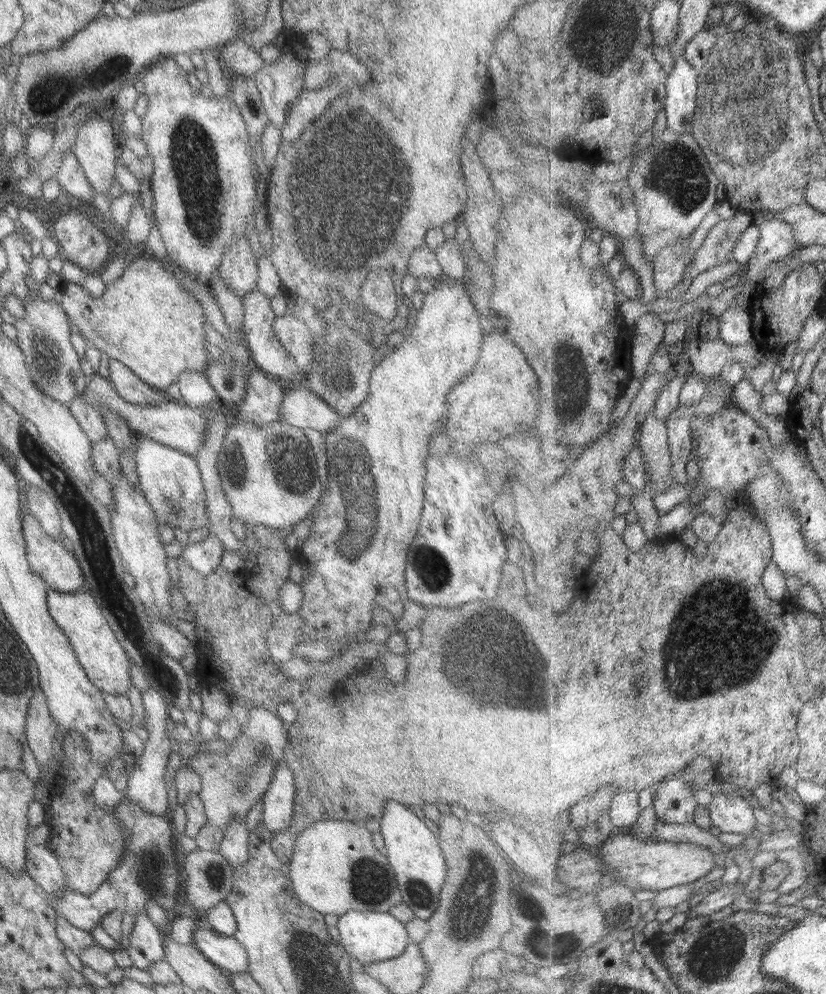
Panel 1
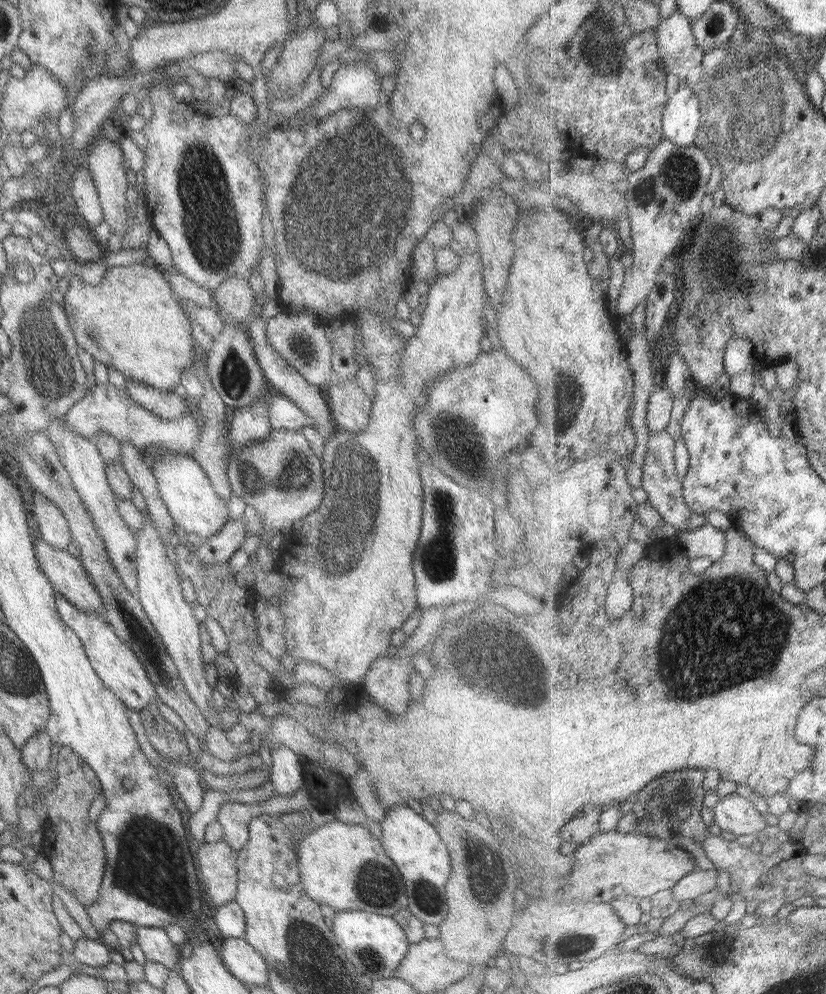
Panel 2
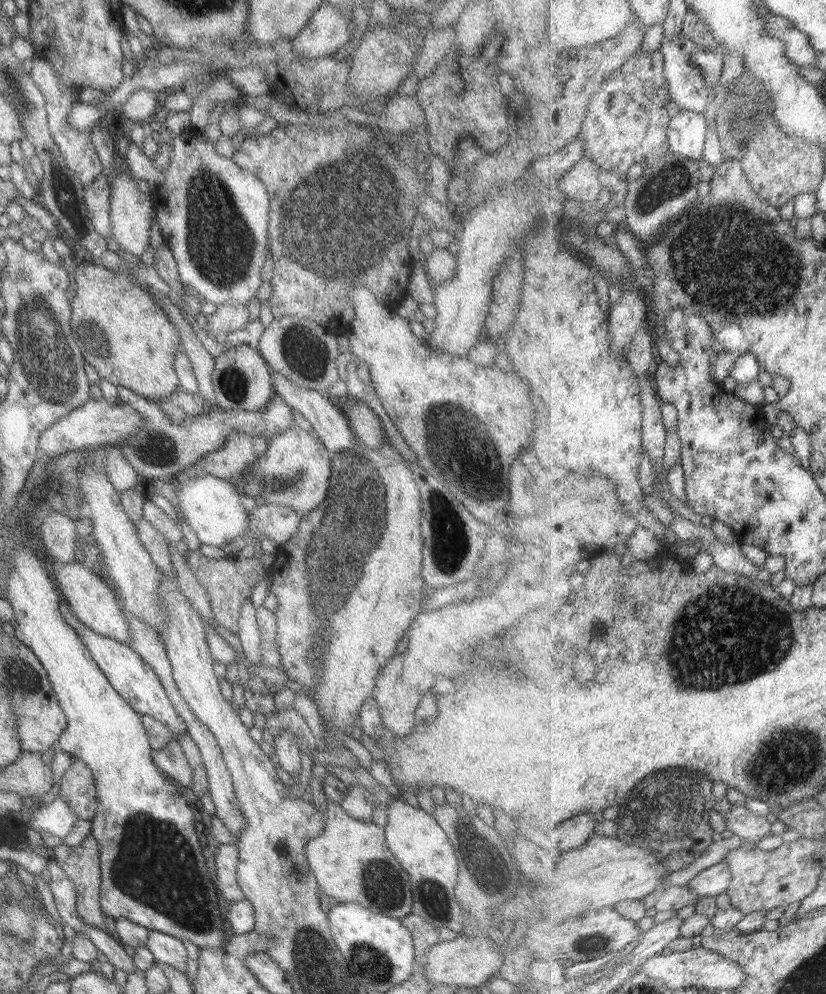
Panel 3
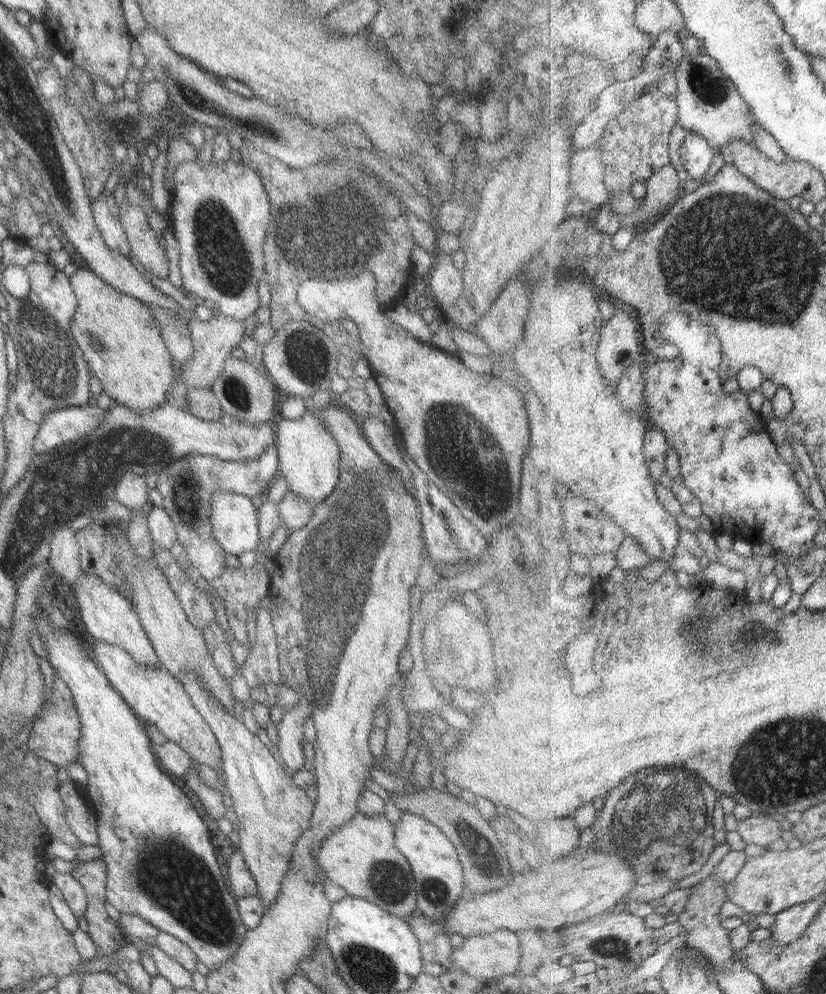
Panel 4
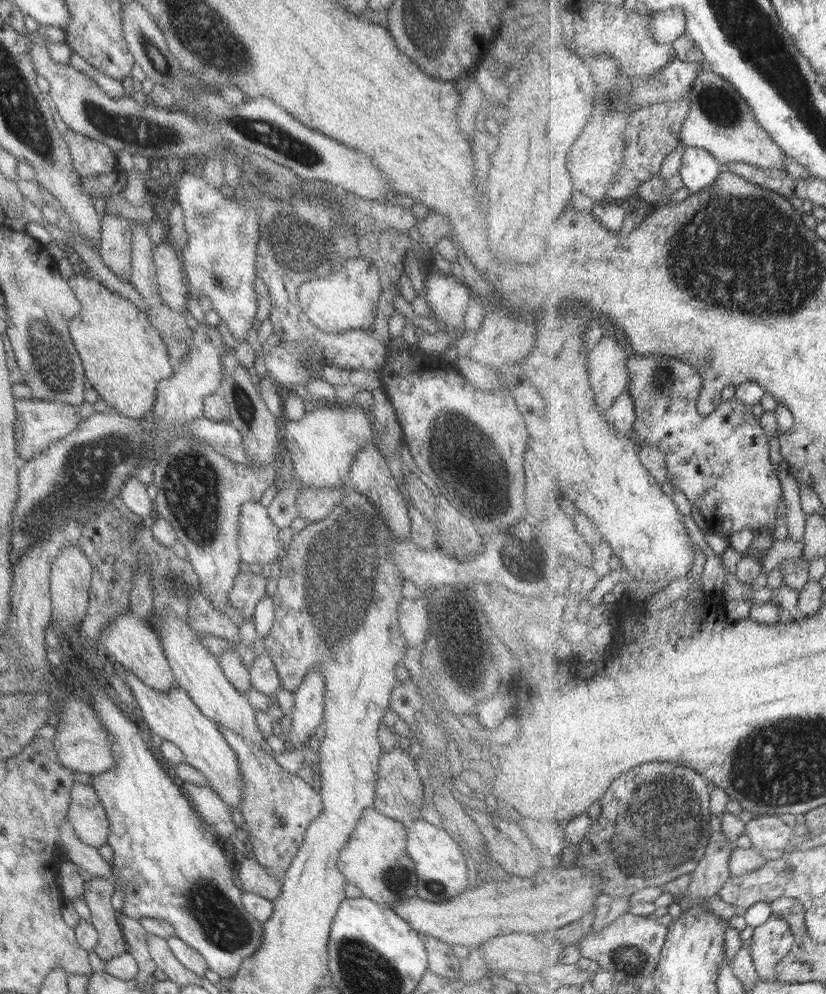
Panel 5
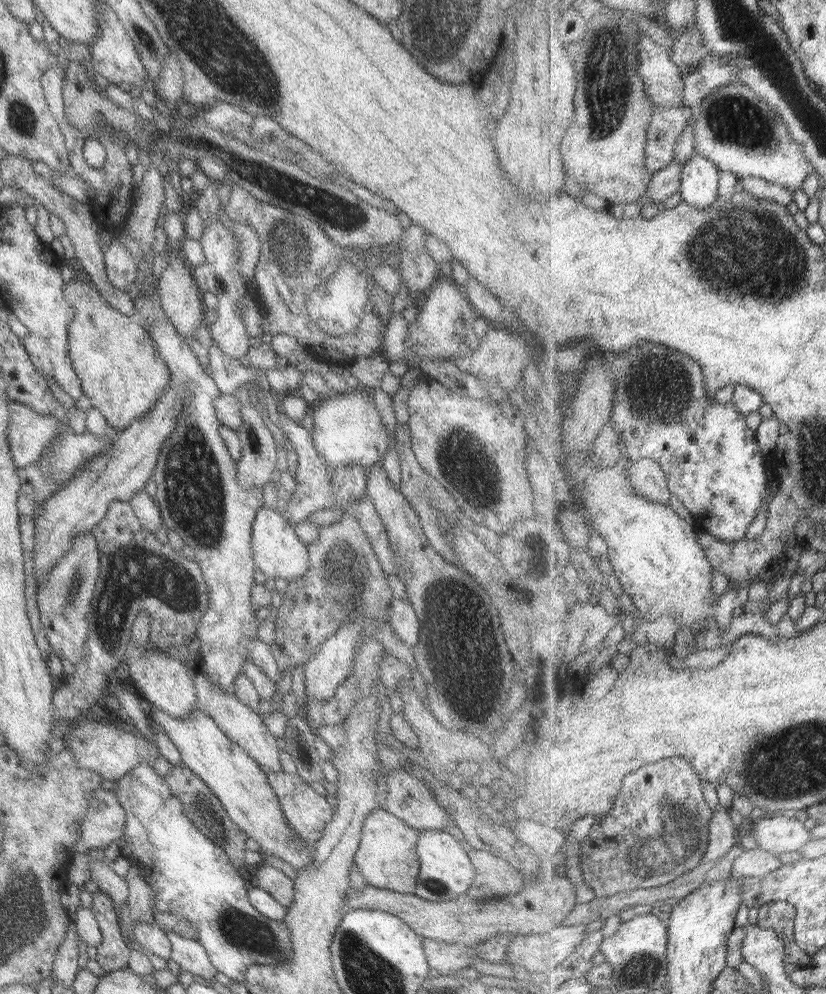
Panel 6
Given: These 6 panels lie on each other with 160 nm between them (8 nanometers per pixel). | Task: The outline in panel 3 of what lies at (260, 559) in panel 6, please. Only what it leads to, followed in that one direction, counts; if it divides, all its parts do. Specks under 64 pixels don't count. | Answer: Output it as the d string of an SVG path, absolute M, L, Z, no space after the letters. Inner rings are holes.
M206 474L180 482L180 486L175 488L175 493L178 502L176 510L181 511L183 519L201 544L222 548L245 532L248 525L248 512L241 506L236 485Z

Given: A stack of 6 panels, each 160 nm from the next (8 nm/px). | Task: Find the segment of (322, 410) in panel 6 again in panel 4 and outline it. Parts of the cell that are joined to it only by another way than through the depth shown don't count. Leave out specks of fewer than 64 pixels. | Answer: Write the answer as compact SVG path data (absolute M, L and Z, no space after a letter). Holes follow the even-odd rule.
M306 411L298 419L276 419L273 424L274 442L277 455L275 478L284 478L287 491L303 500L318 503L322 501L337 484L339 453L334 438L318 419L317 415Z

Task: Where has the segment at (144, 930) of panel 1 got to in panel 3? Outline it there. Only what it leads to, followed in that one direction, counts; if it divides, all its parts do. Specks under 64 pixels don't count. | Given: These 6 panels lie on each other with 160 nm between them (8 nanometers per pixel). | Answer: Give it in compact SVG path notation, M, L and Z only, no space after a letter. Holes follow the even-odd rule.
M149 930L144 947L151 952L154 962L185 973L187 955L183 943L167 933Z

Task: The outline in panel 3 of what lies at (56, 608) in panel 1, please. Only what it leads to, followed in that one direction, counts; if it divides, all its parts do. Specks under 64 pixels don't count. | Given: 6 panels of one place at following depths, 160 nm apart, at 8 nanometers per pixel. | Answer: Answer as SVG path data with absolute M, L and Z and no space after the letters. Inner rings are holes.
M65 602L58 604L58 610L59 613L61 613L63 621L79 636L81 643L88 650L91 661L99 668L99 671L102 672L105 679L109 681L110 685L117 691L117 694L119 694L137 714L160 722L169 729L173 738L177 738L177 735L186 734L185 725L175 712L174 706L171 704L159 679L155 677L151 668L135 654L130 646L123 645L122 643L91 632L91 630L75 620L74 614L71 614L71 610L67 608Z

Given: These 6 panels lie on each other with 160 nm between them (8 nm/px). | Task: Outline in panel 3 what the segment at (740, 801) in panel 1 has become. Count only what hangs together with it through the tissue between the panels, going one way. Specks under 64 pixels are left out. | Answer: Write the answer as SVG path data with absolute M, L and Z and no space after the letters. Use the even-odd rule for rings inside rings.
M744 805L732 806L732 809L724 814L728 822L728 830L739 836L743 841L755 843L771 835L771 822L763 816L756 816Z

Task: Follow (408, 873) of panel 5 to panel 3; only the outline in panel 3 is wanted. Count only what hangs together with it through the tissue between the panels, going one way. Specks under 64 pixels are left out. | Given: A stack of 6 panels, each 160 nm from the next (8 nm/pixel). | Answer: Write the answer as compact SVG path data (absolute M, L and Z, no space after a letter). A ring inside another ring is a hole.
M326 800L326 810L323 828L313 838L310 838L304 846L304 859L314 876L318 892L326 898L335 898L337 902L357 902L363 908L381 913L381 910L391 918L401 918L412 910L411 890L407 882L407 874L401 870L397 859L385 848L383 840L384 830L373 822L361 822L351 818L339 805Z

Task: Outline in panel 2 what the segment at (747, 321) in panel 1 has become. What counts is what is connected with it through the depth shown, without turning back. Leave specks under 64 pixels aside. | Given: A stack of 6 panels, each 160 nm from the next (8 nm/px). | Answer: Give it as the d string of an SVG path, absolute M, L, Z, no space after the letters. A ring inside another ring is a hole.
M738 334L734 338L730 338L724 356L724 366L730 377L745 371L752 371L757 364L760 363L756 358L756 350L750 340L742 338Z

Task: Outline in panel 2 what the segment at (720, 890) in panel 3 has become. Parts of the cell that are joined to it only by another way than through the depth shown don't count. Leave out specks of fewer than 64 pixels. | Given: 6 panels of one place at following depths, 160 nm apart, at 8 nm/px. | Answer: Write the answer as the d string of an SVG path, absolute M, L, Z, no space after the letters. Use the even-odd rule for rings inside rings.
M719 869L713 870L695 870L687 874L686 878L676 885L674 890L675 898L678 901L694 901L702 894L714 892L717 890L717 876Z

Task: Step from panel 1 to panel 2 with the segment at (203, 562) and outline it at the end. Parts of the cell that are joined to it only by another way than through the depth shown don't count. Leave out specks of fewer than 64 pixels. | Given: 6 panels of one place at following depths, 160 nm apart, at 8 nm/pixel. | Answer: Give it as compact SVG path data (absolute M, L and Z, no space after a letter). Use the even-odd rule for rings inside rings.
M228 520L219 532L201 541L193 550L204 563L222 563L240 548L244 538L243 520Z

